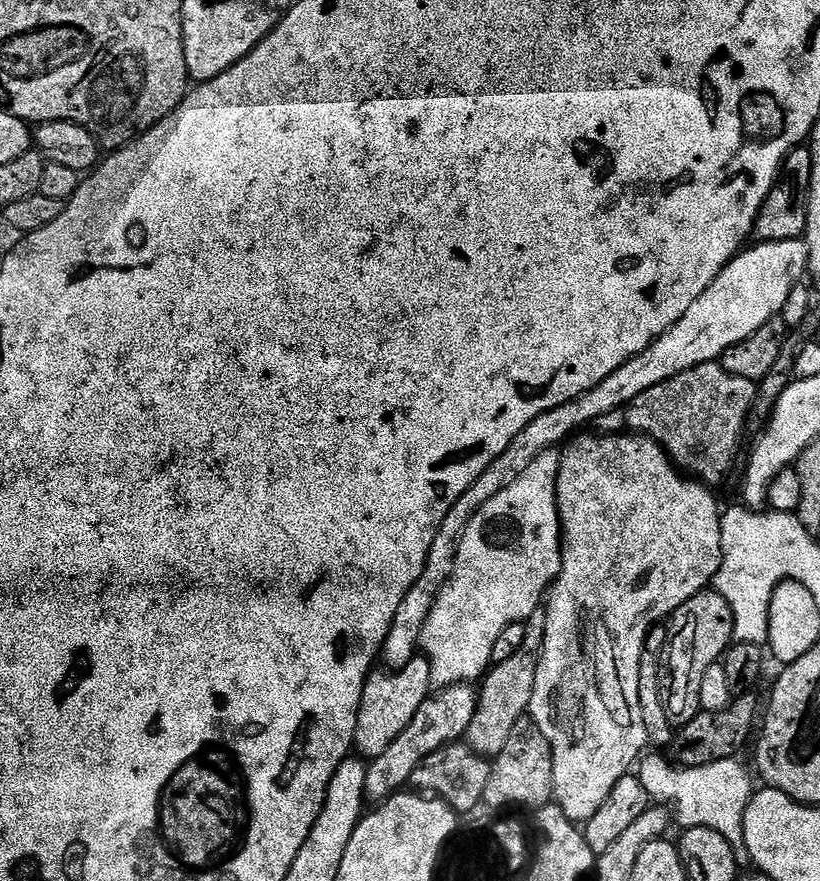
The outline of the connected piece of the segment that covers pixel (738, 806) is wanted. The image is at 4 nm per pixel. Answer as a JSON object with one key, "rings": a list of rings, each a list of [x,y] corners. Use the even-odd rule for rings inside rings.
{"rings":[[[733,758],[710,762],[706,766],[698,766],[697,768],[680,768],[675,770],[676,772],[670,773],[665,778],[664,784],[659,784],[658,781],[650,780],[650,778],[645,779],[644,788],[657,805],[667,806],[671,809],[674,813],[675,823],[677,820],[681,829],[709,828],[710,830],[718,830],[718,834],[722,834],[722,838],[726,838],[726,842],[730,842],[733,850],[740,854],[744,852],[744,815],[746,814],[746,806],[752,800],[754,785],[752,785],[751,778],[748,777],[747,770],[738,761],[739,759]]]}

